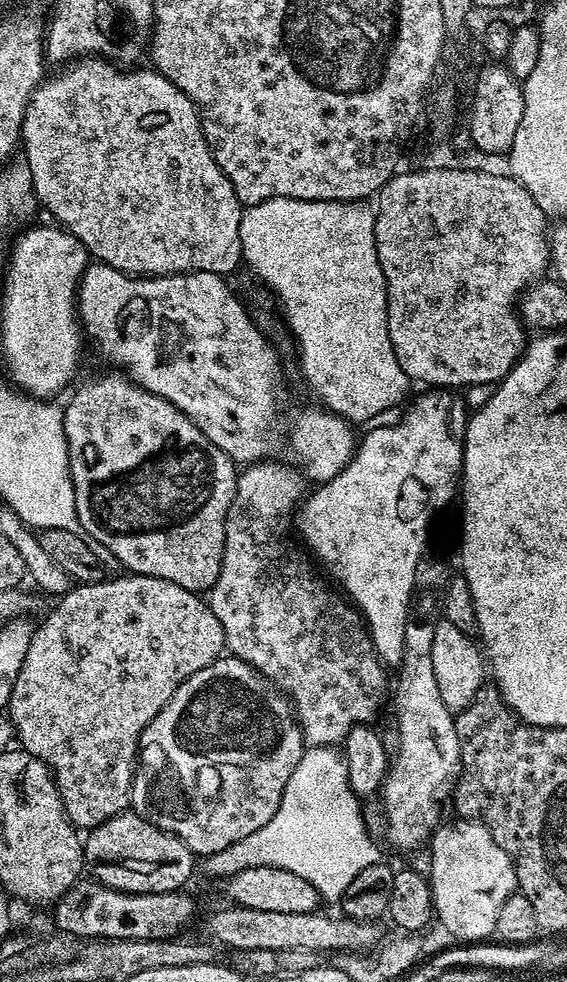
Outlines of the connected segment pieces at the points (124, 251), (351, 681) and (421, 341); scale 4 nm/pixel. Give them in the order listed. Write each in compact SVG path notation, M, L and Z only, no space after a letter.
M97 55L81 56L61 67L57 76L49 75L40 81L30 94L26 114L22 118L22 152L23 163L27 164L32 179L32 188L41 209L44 208L53 216L59 227L67 230L78 242L84 244L89 257L99 263L114 266L114 270L125 272L127 276L172 276L175 272L215 272L229 274L236 267L241 267L240 251L240 214L242 205L234 194L234 186L222 174L222 170L214 162L200 125L196 108L178 86L171 84L161 72L148 66L136 66L129 70L117 66L111 60Z
M265 458L257 463L249 464L236 477L236 492L232 496L232 504L228 508L228 517L226 518L222 566L214 586L207 593L206 603L212 609L214 618L218 618L218 622L222 622L225 649L242 662L249 664L255 672L275 684L277 689L288 697L292 711L296 714L296 720L300 724L300 733L304 736L305 745L336 746L348 737L352 728L357 728L359 724L371 725L372 719L379 714L380 703L384 700L384 672L386 672L386 668L381 664L379 656L376 655L372 645L372 637L368 634L368 626L364 623L363 615L335 587L328 588L329 581L319 571L316 573L312 569L313 561L306 555L305 549L299 543L296 545L292 541L294 517L297 515L298 505L302 500L302 495L300 496L302 476L295 467L292 467L293 469L287 468L284 464L271 464L272 462L271 459Z
M417 167L417 172L397 171L382 186L378 199L374 204L376 213L376 249L378 262L382 266L382 274L388 291L388 329L390 330L390 346L394 346L394 354L398 358L398 366L409 378L409 381L421 380L424 386L435 386L440 390L461 390L472 388L475 384L495 385L524 355L526 339L525 325L520 319L517 308L518 301L525 288L529 288L545 275L550 268L550 224L544 212L529 194L511 175L499 177L493 174L480 173L476 169L426 169Z

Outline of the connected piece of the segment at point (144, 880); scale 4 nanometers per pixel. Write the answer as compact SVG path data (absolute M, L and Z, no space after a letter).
M131 810L119 812L114 818L110 818L106 822L102 822L98 825L97 828L91 829L91 831L83 837L82 843L84 845L84 862L91 879L97 880L100 884L110 886L114 890L122 890L123 892L175 892L183 889L185 887L184 883L192 876L192 860L194 861L194 854L186 846L186 842L184 842L182 838L164 832L158 826L154 826L150 822L146 822L137 812Z

